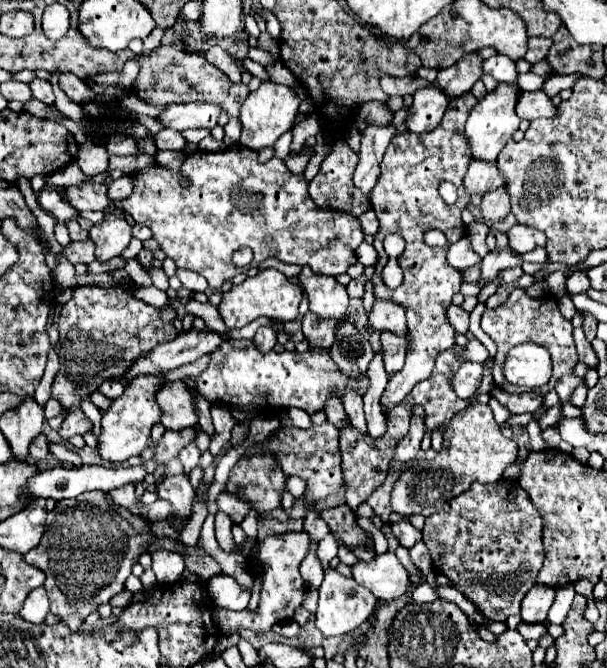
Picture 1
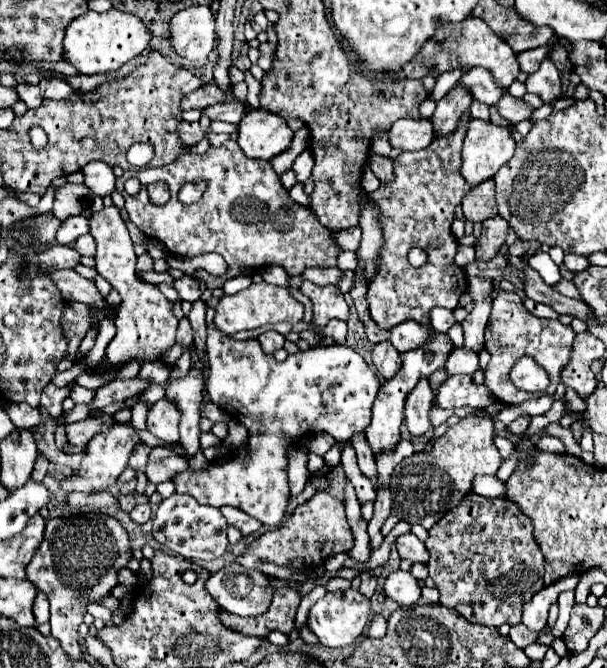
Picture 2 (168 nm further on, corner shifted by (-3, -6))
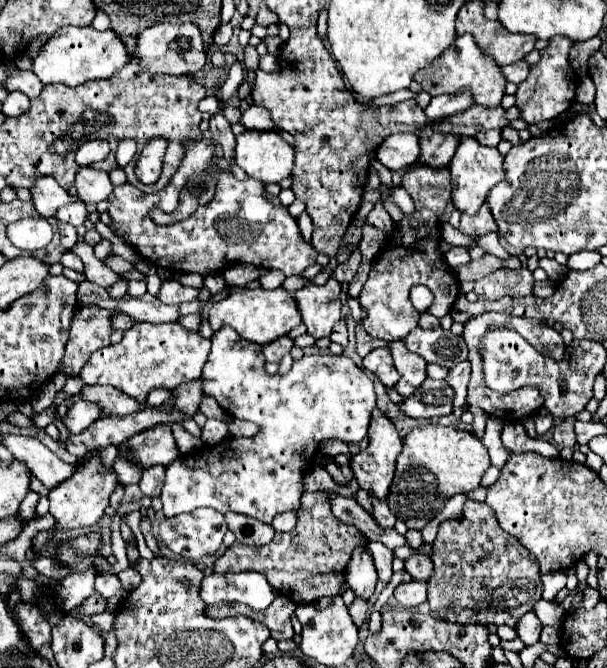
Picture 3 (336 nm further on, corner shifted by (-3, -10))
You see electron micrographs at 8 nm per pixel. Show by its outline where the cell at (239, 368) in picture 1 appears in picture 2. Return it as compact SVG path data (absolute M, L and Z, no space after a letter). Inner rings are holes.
M208 324L208 342L206 342L206 350L208 350L208 380L206 380L206 390L208 390L208 396L210 400L220 406L220 408L226 408L226 412L230 416L238 416L238 420L248 428L250 432L250 438L246 440L246 444L238 450L238 454L232 454L226 462L210 462L208 468L204 470L192 470L192 468L186 468L186 472L180 472L178 476L172 478L172 482L176 484L176 492L178 494L190 494L192 498L196 498L200 504L208 504L208 506L234 506L234 508L240 508L244 510L246 514L258 518L264 526L270 526L270 528L276 528L280 524L280 520L284 518L284 512L286 512L286 504L288 504L288 498L290 498L290 488L288 488L288 476L286 476L286 470L288 470L288 448L300 440L300 438L306 438L306 436L312 436L314 432L328 432L336 442L348 442L354 434L358 432L364 432L368 426L370 426L370 408L372 408L372 402L378 394L378 388L380 388L380 382L376 378L376 374L368 368L368 364L364 362L364 358L354 352L352 348L348 346L342 346L342 344L332 344L332 346L318 346L318 348L310 348L306 352L296 352L292 356L288 356L284 362L276 362L270 354L264 354L262 348L260 348L260 342L258 340L234 340L230 336L226 336L224 332L220 332L214 324Z

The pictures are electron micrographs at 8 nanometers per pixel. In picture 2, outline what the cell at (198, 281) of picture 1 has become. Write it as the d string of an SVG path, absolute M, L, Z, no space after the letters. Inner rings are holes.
M182 276L180 280L174 280L172 286L176 288L176 292L178 292L178 296L182 300L194 302L194 300L198 300L202 296L202 290L200 290L198 282L194 278L190 278L190 276Z

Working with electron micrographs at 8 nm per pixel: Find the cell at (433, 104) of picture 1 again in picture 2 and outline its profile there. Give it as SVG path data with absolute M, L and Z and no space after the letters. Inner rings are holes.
M396 120L388 132L390 146L394 150L422 150L434 138L432 122L430 120Z

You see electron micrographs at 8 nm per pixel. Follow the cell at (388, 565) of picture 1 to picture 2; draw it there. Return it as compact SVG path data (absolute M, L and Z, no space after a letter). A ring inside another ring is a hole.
M396 570L386 578L384 592L388 598L396 600L400 606L412 606L420 600L418 580L410 572Z

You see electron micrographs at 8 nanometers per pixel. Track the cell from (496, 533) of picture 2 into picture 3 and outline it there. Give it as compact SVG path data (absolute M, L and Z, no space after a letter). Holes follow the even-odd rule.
M468 500L464 504L462 520L444 520L438 526L438 536L432 544L434 572L428 578L428 604L436 618L456 624L494 624L514 628L518 618L534 608L542 598L540 566L532 552L528 552L514 536L504 532L496 520L496 514L486 502Z

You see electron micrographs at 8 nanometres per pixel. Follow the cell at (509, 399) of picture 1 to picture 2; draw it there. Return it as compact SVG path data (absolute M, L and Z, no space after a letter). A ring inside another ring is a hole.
M520 416L512 424L508 424L508 432L514 436L520 436L528 428L528 424L530 424L530 416Z

